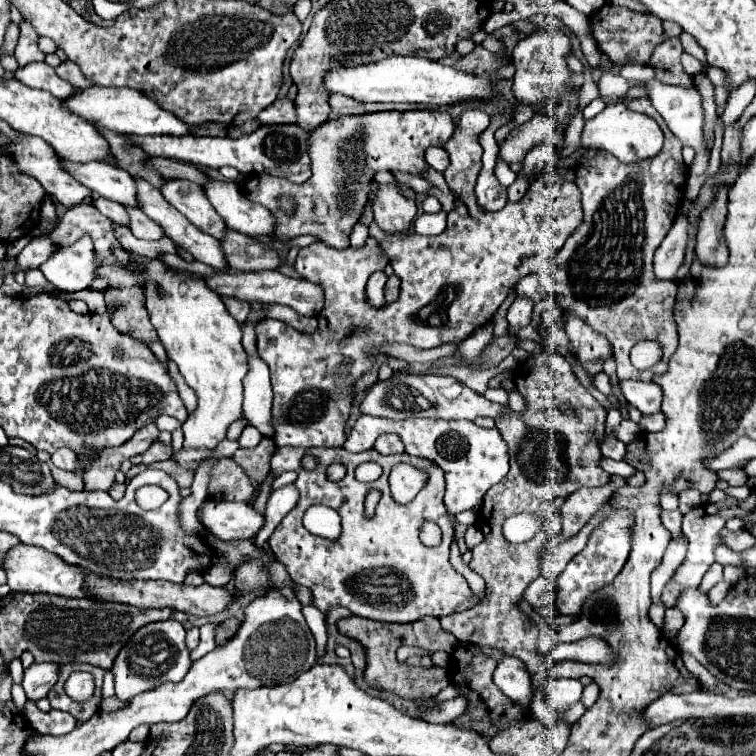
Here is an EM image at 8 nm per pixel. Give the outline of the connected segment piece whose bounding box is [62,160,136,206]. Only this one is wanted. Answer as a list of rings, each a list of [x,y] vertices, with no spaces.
[[[62,160],[62,168],[74,176],[80,184],[90,188],[92,192],[116,200],[124,206],[136,206],[136,184],[128,172],[106,162],[90,162],[90,164],[66,164]]]

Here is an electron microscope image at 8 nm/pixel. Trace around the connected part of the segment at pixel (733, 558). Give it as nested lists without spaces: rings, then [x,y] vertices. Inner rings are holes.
[[[718,546],[718,548],[716,548],[716,562],[722,564],[722,566],[730,566],[730,564],[740,564],[740,566],[744,566],[742,556],[740,556],[738,552],[730,550],[728,546]]]

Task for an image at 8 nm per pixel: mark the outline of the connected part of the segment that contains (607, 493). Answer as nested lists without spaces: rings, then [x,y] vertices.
[[[614,476],[610,484],[600,488],[580,488],[570,498],[566,498],[562,506],[562,534],[558,536],[558,542],[568,540],[570,536],[578,534],[582,526],[604,506],[610,502],[612,492],[618,488],[624,488],[628,482],[622,476]]]

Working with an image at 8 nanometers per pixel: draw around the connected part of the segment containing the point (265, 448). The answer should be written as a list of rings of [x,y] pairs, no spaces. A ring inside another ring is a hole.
[[[262,438],[262,442],[252,448],[252,450],[236,450],[236,454],[232,456],[232,460],[246,472],[246,476],[250,476],[250,484],[254,484],[254,496],[250,498],[250,504],[254,504],[254,500],[258,498],[262,484],[270,472],[270,456],[274,454],[276,446],[270,438]]]

